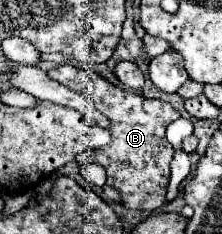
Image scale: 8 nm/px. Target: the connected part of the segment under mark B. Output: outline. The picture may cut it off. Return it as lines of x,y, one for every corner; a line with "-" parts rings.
61,64
47,70
47,76
89,98
89,102
93,102
93,106
101,114
105,114
105,118
111,122
109,124
111,142
103,148
81,154
77,158
79,164
87,162
101,164
107,170
107,184
119,190
123,206
131,210
151,210
151,212
159,210
167,202
166,187
169,183
170,163
174,156
174,148
165,138
165,128
181,114
169,102
149,100
133,90
117,88
99,74
79,66

